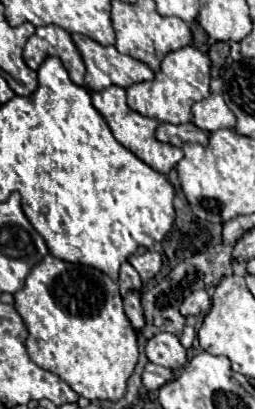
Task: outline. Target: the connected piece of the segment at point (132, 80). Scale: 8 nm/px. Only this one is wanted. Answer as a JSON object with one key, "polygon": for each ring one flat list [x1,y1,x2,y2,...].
{"polygon":[[71,33,71,39,87,67,85,85,93,91,101,91,109,85,119,85,127,89,129,85,151,81,155,77,155,73,143,61,119,53,113,45,103,47,81,33]]}

